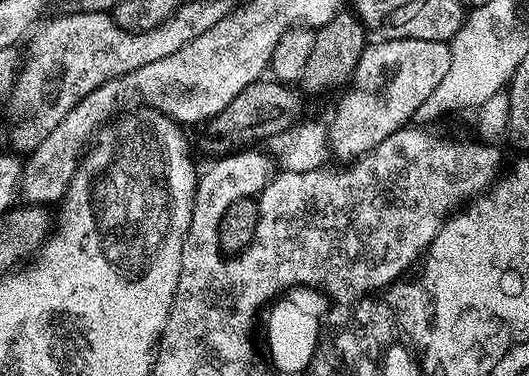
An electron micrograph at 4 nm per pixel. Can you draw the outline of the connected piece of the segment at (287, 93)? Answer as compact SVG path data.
M257 81L246 85L230 105L207 124L208 135L212 138L212 147L216 153L232 153L237 149L256 145L259 139L268 139L279 131L287 132L297 122L296 114L300 111L300 101L292 92L291 86L275 81Z

